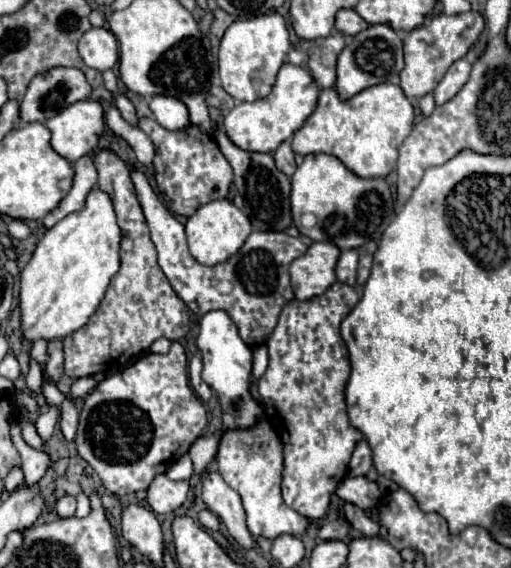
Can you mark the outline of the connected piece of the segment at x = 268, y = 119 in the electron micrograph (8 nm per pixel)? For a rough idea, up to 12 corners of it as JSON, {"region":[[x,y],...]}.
{"region":[[283,64],[271,94],[237,104],[223,130],[241,150],[275,152],[305,124],[319,88]]}

